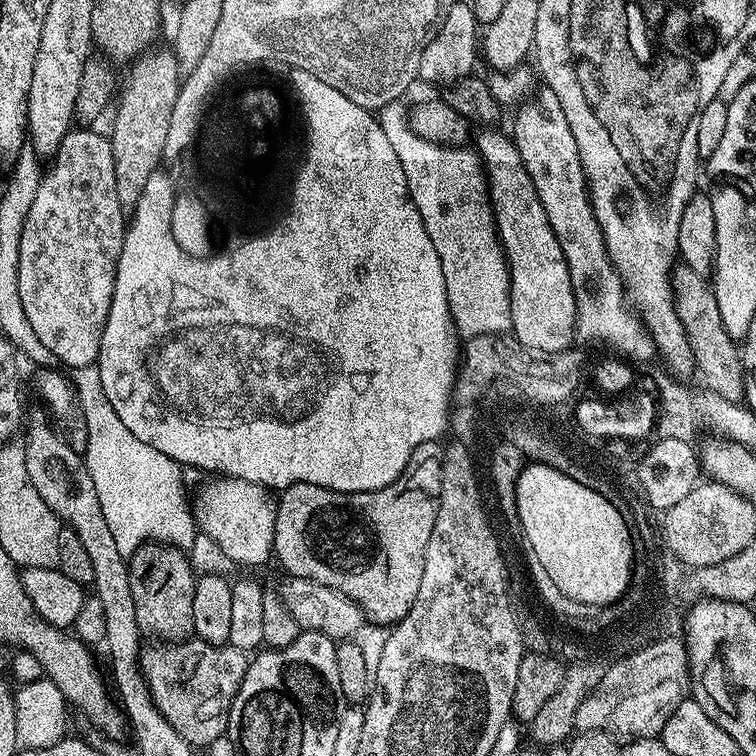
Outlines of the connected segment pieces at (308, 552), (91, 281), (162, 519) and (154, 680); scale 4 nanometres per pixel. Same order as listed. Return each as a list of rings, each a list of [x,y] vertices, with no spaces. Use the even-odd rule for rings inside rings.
[[[440,440],[422,442],[422,446],[418,446],[414,450],[412,463],[408,465],[408,469],[397,480],[390,482],[390,486],[379,488],[373,492],[339,492],[338,490],[323,488],[317,484],[297,483],[290,485],[289,488],[283,489],[278,496],[276,521],[274,522],[274,542],[272,543],[272,550],[275,559],[280,559],[280,564],[285,568],[285,573],[288,576],[306,578],[307,580],[318,582],[322,586],[330,586],[334,590],[338,590],[343,596],[353,600],[371,623],[385,626],[399,624],[402,618],[406,618],[410,606],[414,606],[414,598],[418,598],[418,586],[422,586],[422,570],[426,562],[426,546],[430,542],[430,533],[434,531],[434,518],[438,518],[440,491],[442,490],[440,462],[444,458],[444,449],[445,445]]]
[[[73,130],[66,134],[66,138],[60,144],[60,149],[56,152],[51,161],[52,169],[43,173],[38,194],[34,194],[34,203],[30,205],[30,214],[26,214],[26,226],[22,226],[22,238],[18,246],[18,294],[22,298],[22,310],[26,310],[26,318],[30,321],[30,326],[34,326],[34,334],[54,354],[57,361],[65,369],[92,368],[96,363],[100,353],[100,343],[102,342],[102,330],[106,324],[106,318],[110,312],[110,302],[114,294],[114,282],[116,281],[116,263],[122,250],[124,241],[124,229],[126,227],[126,212],[120,203],[121,187],[118,183],[118,161],[112,152],[113,141],[107,140],[104,136],[99,136],[92,130]]]
[[[92,382],[85,388],[81,387],[78,395],[80,407],[83,408],[86,418],[84,430],[88,432],[88,445],[82,454],[82,459],[94,482],[96,497],[106,518],[106,526],[114,536],[114,546],[118,546],[121,550],[135,550],[146,543],[159,542],[181,550],[194,547],[196,536],[198,537],[198,525],[189,503],[187,506],[184,502],[184,480],[180,477],[181,465],[166,454],[162,454],[162,450],[154,450],[152,443],[147,444],[140,438],[134,438],[134,434],[130,434],[130,430],[122,426],[115,408],[111,408],[106,402],[99,383]]]
[[[164,642],[152,647],[156,648],[145,649],[141,653],[141,671],[144,673],[144,681],[148,684],[148,693],[152,695],[154,703],[164,704],[163,710],[162,706],[156,706],[156,709],[164,715],[166,722],[176,725],[180,736],[186,743],[193,746],[214,743],[230,727],[228,715],[232,709],[232,700],[236,696],[236,691],[242,686],[242,678],[248,669],[249,653],[238,650],[229,643],[226,644],[226,650],[218,650],[218,644],[216,644],[216,650],[208,650],[207,644],[206,647],[200,648],[200,654],[194,654],[196,648],[186,646],[183,642]],[[192,660],[198,660],[194,674],[192,674]],[[220,660],[222,662],[230,660],[230,668],[224,666]]]

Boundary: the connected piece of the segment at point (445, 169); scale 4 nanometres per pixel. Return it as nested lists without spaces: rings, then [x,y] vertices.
[[[403,103],[379,109],[382,134],[394,146],[406,174],[410,198],[422,214],[422,226],[438,250],[442,262],[444,289],[452,311],[452,323],[461,337],[507,333],[512,327],[508,261],[500,247],[496,213],[488,199],[488,181],[479,155],[468,146],[435,144],[417,134],[408,122],[409,109]]]

